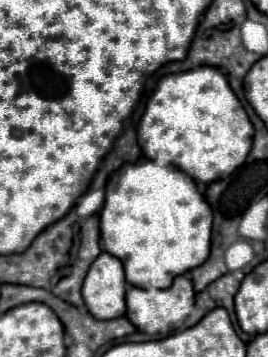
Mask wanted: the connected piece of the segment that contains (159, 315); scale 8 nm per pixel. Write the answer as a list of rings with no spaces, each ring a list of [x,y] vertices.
[[[181,275],[173,281],[169,289],[141,289],[141,287],[129,287],[127,291],[127,319],[143,333],[155,333],[155,335],[169,335],[177,331],[195,305],[195,291],[189,277]]]

